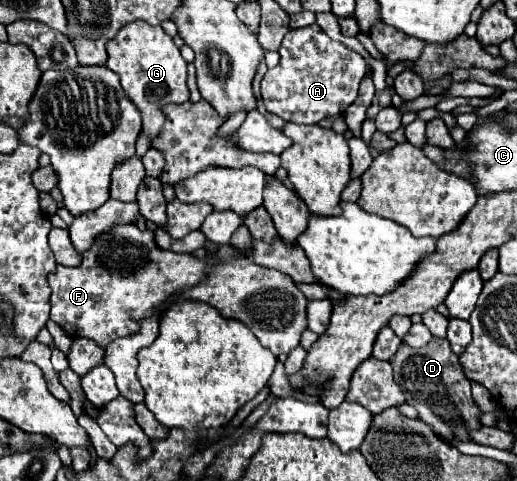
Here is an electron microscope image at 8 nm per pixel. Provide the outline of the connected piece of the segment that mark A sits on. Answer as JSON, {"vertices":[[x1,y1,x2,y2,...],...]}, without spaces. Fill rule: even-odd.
{"vertices":[[319,24,287,32,277,52,281,56,279,64,269,68,261,80,261,96,269,114,285,122,317,124,327,116,343,114,355,102,367,62,359,52,331,40]]}

